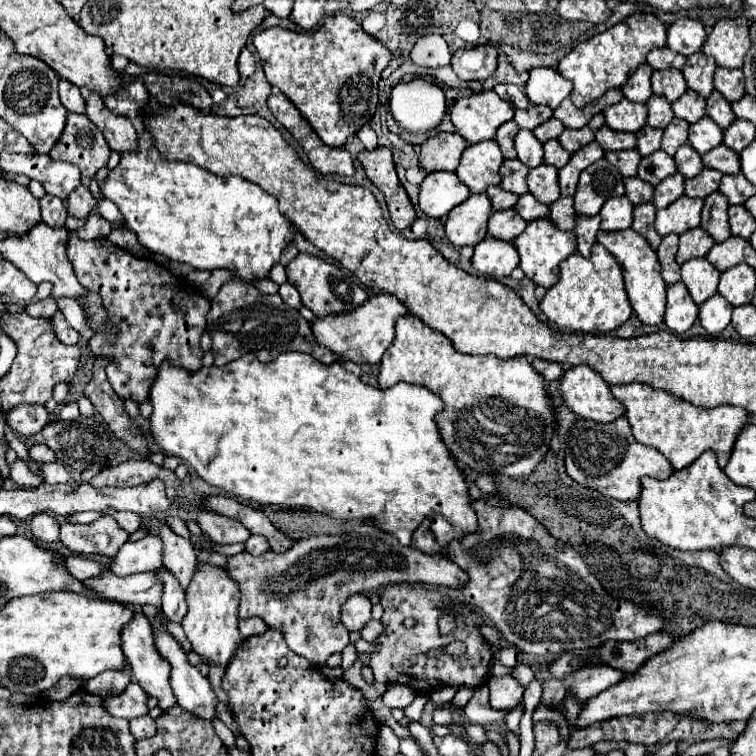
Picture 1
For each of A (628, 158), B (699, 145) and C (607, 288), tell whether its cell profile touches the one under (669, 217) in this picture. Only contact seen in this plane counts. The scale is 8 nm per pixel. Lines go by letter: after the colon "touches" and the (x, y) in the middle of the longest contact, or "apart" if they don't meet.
A: apart
B: apart
C: apart

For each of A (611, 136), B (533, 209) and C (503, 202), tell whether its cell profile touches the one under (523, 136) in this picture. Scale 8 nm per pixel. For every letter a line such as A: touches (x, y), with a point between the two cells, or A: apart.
A: apart
B: apart
C: apart

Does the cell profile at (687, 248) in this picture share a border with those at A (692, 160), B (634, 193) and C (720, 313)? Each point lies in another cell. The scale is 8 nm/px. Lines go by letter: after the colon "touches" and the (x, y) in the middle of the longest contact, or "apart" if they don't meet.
A: apart
B: apart
C: apart

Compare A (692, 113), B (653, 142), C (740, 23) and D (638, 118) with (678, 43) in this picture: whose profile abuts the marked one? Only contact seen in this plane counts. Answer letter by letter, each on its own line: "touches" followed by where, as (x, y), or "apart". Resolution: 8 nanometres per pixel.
A: apart
B: apart
C: touches (703, 42)
D: apart

